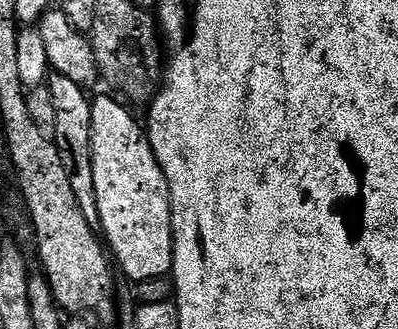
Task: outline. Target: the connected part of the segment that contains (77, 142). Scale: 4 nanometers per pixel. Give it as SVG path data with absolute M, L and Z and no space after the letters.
M58 73L52 74L49 79L50 85L51 95L55 98L55 131L53 127L53 135L60 148L68 151L73 191L77 194L78 204L81 205L82 211L86 213L86 219L93 225L100 220L101 216L96 201L96 185L93 178L91 141L92 100L89 98L89 95L87 99L86 93L88 92L77 81L71 80L69 76Z

